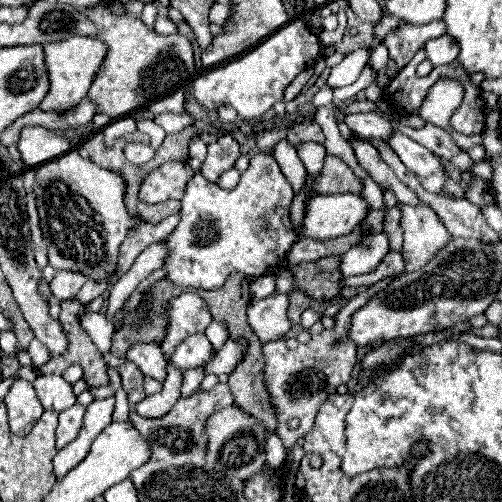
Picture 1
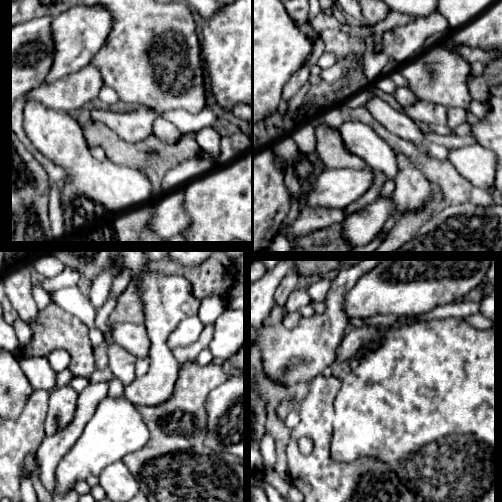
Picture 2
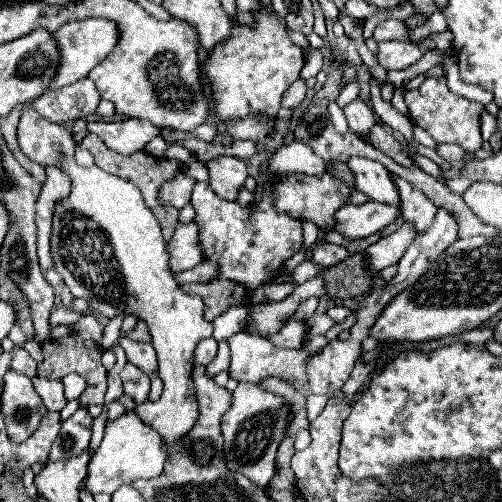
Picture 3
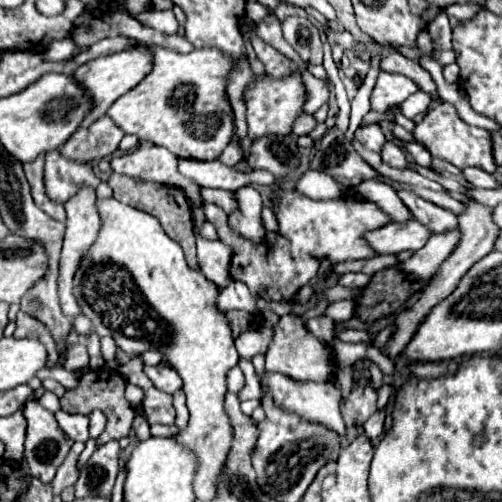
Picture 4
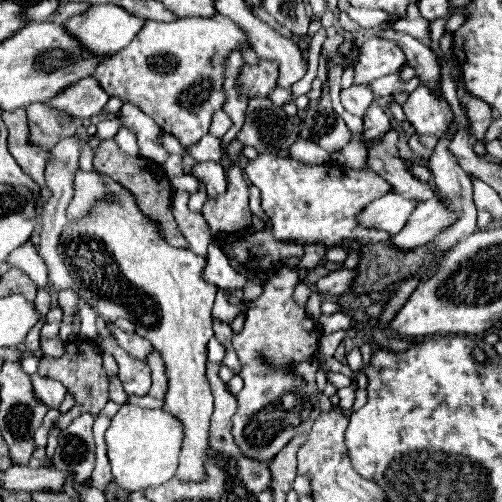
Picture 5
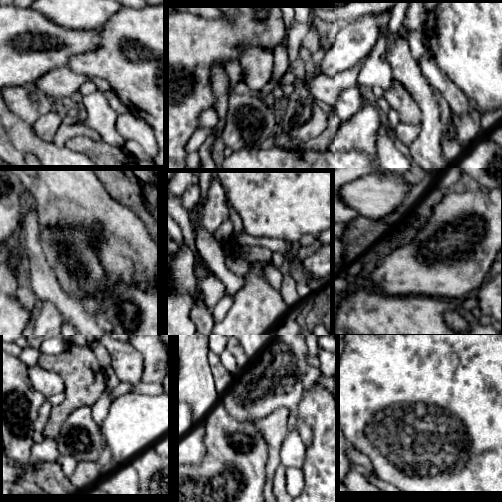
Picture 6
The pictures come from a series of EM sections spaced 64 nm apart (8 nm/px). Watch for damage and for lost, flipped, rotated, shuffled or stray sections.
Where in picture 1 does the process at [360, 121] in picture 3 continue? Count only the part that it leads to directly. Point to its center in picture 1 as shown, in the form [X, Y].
[369, 126]

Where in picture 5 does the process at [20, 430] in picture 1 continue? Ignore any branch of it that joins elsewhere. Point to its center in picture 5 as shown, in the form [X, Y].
[21, 413]

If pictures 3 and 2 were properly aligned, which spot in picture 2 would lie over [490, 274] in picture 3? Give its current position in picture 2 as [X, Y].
[484, 238]

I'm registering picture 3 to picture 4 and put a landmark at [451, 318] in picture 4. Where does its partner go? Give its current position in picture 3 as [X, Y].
[423, 302]

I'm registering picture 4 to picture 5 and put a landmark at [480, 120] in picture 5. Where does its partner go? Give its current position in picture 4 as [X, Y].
[495, 145]

